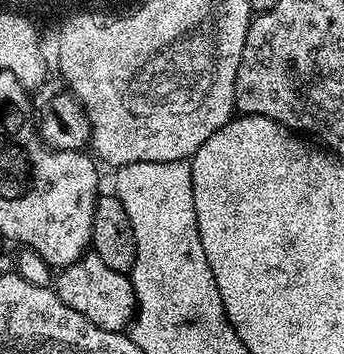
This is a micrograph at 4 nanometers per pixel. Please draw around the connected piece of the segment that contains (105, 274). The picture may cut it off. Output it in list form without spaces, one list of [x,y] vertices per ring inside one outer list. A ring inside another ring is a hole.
[[[93,251],[84,253],[81,259],[58,270],[57,276],[59,278],[53,282],[56,295],[97,327],[122,333],[135,320],[135,292],[130,276],[113,271],[113,267],[108,267]]]

